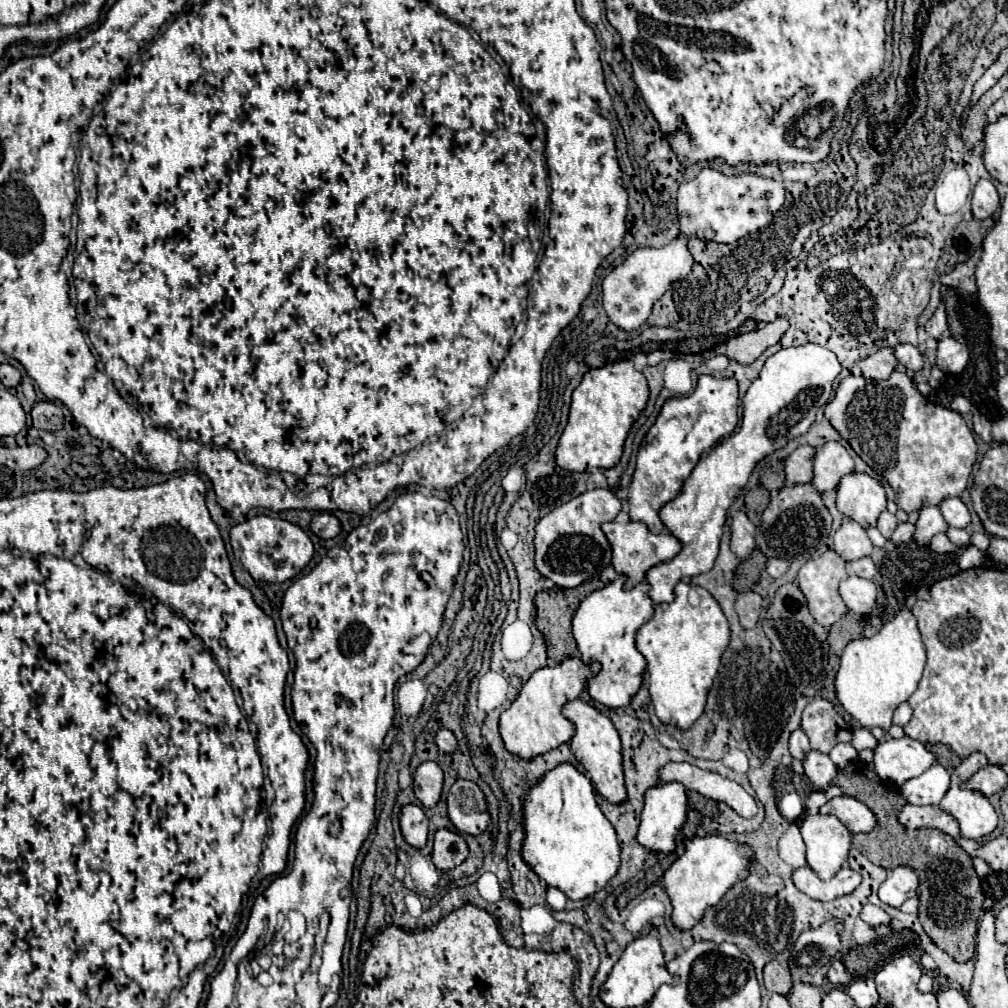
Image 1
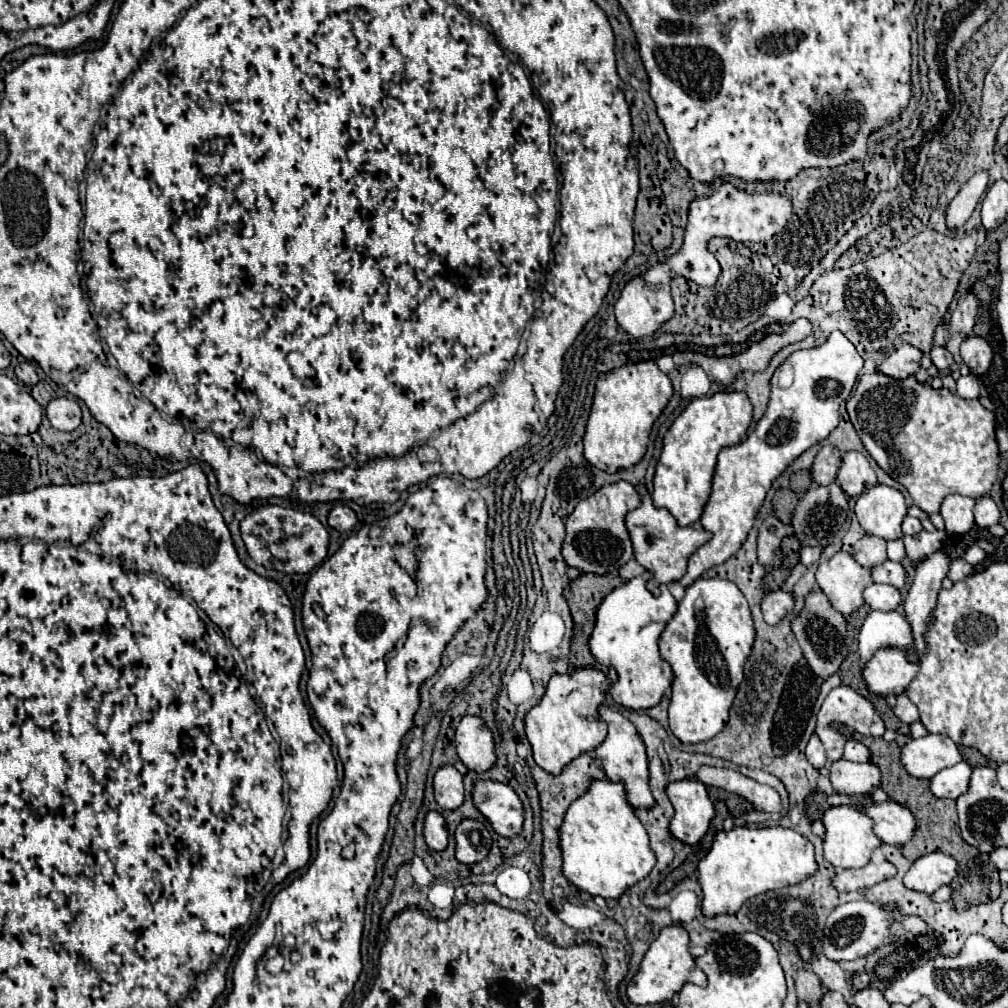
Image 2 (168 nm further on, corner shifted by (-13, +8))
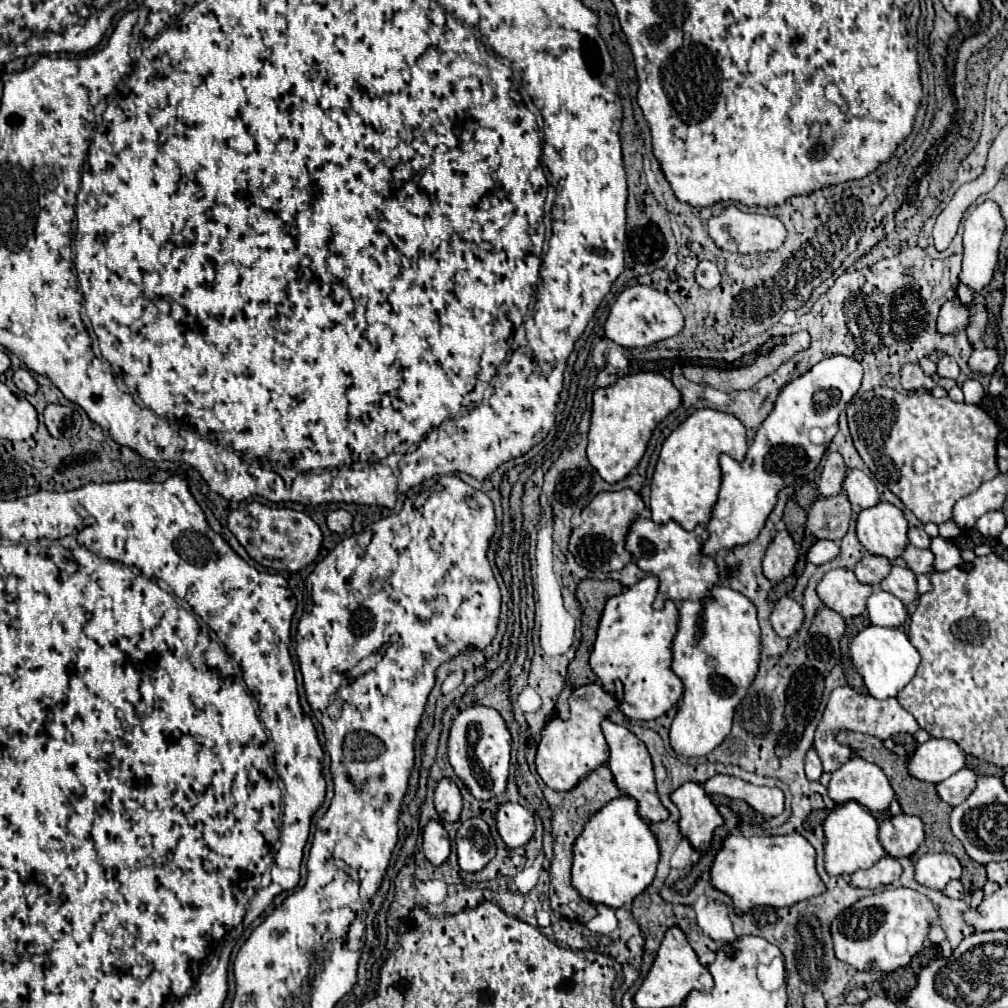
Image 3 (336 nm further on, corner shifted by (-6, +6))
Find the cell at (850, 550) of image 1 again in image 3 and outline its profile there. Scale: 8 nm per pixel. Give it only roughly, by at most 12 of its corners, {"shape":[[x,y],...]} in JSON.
{"shape":[[866,554],[854,574],[860,582],[878,586],[890,572],[888,558]]}

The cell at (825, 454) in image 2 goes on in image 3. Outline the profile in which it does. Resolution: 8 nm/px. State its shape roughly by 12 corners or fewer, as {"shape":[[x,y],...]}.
{"shape":[[828,452],[818,492],[834,496],[848,468],[838,452]]}

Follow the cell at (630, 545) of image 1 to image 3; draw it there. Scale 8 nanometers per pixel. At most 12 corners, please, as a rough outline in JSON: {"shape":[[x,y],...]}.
{"shape":[[630,524],[626,550],[660,580],[654,608],[700,600],[720,580],[708,532]]}

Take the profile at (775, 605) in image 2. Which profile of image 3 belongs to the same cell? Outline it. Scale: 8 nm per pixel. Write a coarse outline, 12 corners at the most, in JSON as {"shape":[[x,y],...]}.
{"shape":[[782,596],[770,614],[780,638],[794,636],[804,620],[802,606]]}

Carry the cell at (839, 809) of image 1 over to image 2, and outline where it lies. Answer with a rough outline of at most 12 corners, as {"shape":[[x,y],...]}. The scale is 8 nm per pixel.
{"shape":[[897,802],[865,806],[883,844],[913,838],[915,816]]}

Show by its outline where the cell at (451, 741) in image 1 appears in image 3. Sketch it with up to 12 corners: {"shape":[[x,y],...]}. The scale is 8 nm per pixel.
{"shape":[[494,708],[456,716],[448,760],[474,798],[506,788],[512,736]]}

